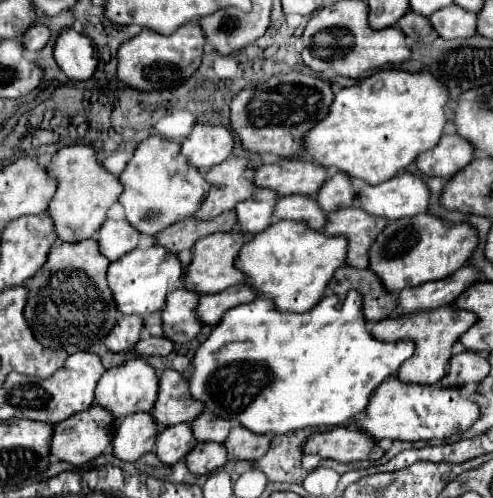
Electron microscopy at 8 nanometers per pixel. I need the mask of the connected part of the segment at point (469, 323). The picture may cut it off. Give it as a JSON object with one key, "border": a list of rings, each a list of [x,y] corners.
{"border":[[[437,307],[437,309],[427,309],[427,311],[417,311],[417,313],[405,313],[401,317],[389,317],[383,319],[381,323],[375,323],[371,333],[373,337],[381,341],[399,341],[399,339],[413,339],[415,341],[415,355],[411,355],[399,369],[397,377],[403,381],[411,383],[427,383],[435,385],[447,375],[447,365],[451,359],[451,349],[453,345],[461,339],[461,335],[477,323],[477,315],[471,311],[455,309],[455,307]]]}

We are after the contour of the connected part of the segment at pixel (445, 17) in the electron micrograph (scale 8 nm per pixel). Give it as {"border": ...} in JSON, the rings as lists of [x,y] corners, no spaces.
{"border":[[[449,5],[445,9],[435,11],[429,17],[433,29],[443,39],[457,39],[457,37],[471,37],[475,33],[475,21],[477,13],[465,11],[457,5]]]}

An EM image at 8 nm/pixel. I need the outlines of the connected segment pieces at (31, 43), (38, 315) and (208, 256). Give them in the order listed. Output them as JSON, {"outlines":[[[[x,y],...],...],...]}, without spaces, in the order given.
{"outlines":[[[[37,23],[37,25],[29,27],[23,33],[23,37],[21,37],[21,43],[23,43],[23,47],[25,47],[27,53],[33,53],[33,51],[43,49],[47,41],[49,41],[49,29],[43,23]]],[[[85,239],[81,243],[63,243],[59,241],[49,251],[49,259],[37,275],[27,283],[29,301],[25,305],[25,317],[39,343],[45,343],[49,349],[61,349],[71,353],[89,351],[91,341],[105,339],[115,327],[117,319],[123,315],[117,309],[113,293],[107,283],[109,259],[99,251],[95,239]]],[[[229,231],[229,233],[211,233],[205,239],[199,239],[195,243],[195,255],[191,265],[187,267],[187,275],[185,275],[185,287],[191,291],[199,291],[199,293],[221,293],[223,289],[237,285],[241,281],[245,281],[245,273],[237,271],[235,267],[235,259],[237,253],[241,251],[241,247],[247,243],[247,235],[241,231]]]]}

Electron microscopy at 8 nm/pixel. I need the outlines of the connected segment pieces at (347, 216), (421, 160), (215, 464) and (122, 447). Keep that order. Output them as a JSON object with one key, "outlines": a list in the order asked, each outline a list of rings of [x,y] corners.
{"outlines":[[[[345,207],[327,215],[325,235],[345,235],[349,239],[347,263],[351,267],[369,267],[369,249],[385,229],[387,219],[367,215],[359,207]]],[[[452,122],[447,123],[441,141],[417,157],[417,167],[425,175],[451,179],[475,159],[473,145],[459,137]]],[[[197,443],[187,455],[187,467],[195,475],[205,475],[221,469],[227,459],[227,449],[221,443]]],[[[151,413],[127,415],[115,429],[113,453],[121,461],[137,461],[141,455],[153,451],[159,425]]]]}

